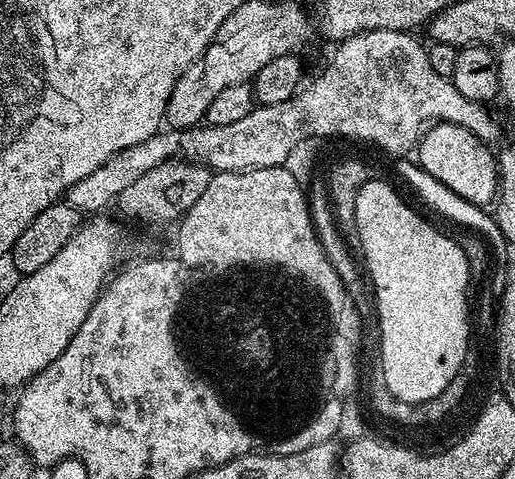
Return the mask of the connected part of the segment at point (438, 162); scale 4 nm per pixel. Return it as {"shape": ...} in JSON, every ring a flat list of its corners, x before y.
{"shape":[[437,122,420,137,417,162,425,173,445,184,445,188,457,192,457,196,474,206,487,208,494,203,499,192,499,163,491,150,492,147,473,136,473,132,457,124]]}

